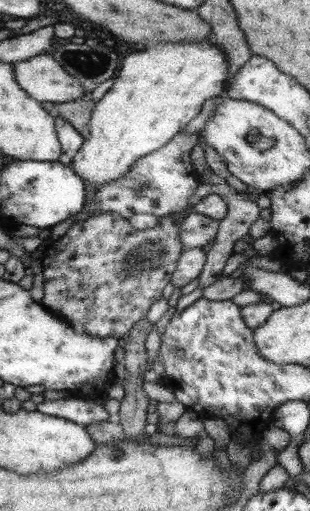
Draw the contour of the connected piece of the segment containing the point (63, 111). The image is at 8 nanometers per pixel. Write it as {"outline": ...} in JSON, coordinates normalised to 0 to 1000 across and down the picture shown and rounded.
{"outline":[[[294,186],[255,194],[223,196],[210,202],[174,202],[174,221],[219,237],[281,276],[290,268],[287,241],[294,223],[313,202],[300,200]]]}

